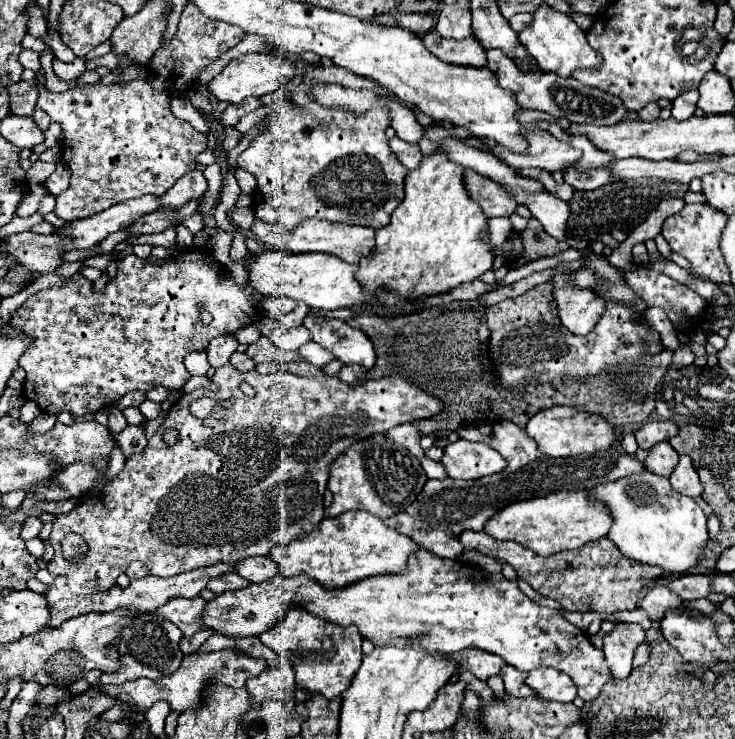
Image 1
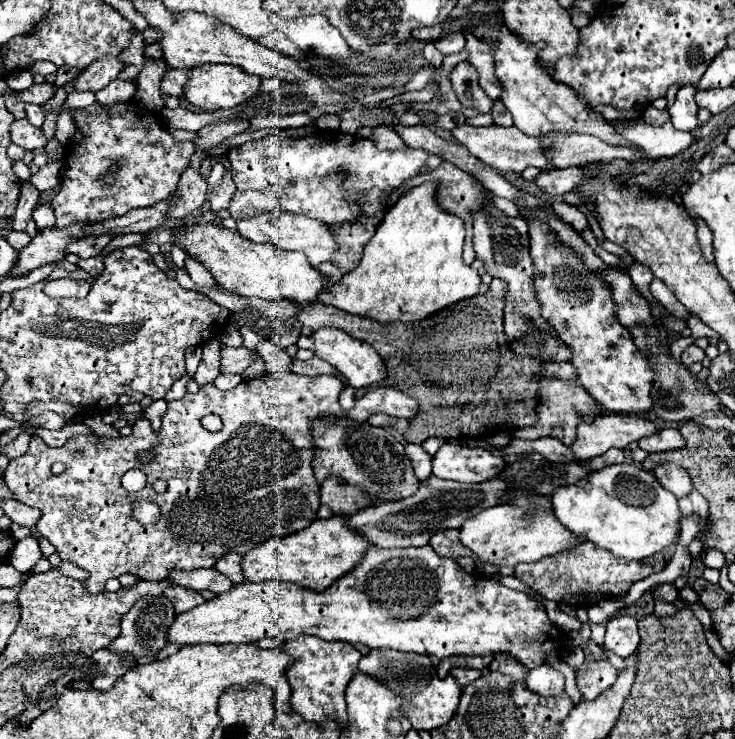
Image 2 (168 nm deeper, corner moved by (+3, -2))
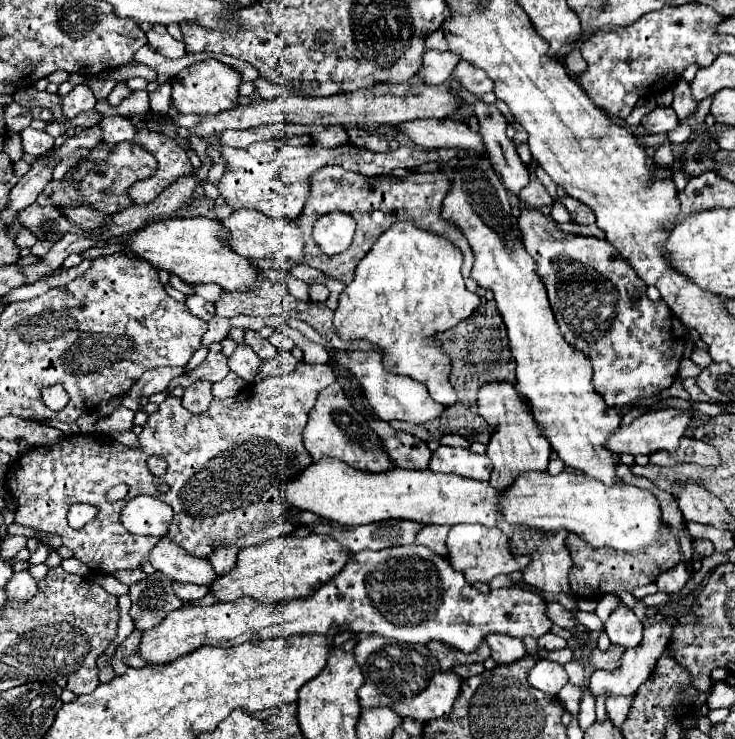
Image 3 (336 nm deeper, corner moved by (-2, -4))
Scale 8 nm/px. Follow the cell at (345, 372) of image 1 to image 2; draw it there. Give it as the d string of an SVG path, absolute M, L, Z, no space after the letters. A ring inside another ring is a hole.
M312 357L308 361L292 361L292 371L302 373L302 375L332 375L332 377L338 377L348 387L348 381L344 379L344 375L340 375L340 371L334 369L334 365L318 357Z

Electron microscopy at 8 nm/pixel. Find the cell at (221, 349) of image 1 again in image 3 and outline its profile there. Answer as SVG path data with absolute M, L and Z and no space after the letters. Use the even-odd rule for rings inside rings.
M193 383L191 387L185 389L183 397L183 407L191 413L203 413L205 409L209 409L209 403L213 401L213 393L211 393L211 383Z

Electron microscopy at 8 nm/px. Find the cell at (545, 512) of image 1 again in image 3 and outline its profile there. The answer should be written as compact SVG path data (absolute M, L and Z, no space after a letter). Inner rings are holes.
M453 525L447 535L447 559L455 571L461 571L465 575L465 581L469 585L475 583L489 583L497 575L509 575L513 571L525 569L529 559L527 557L513 557L509 551L507 537L497 529L487 529L483 525Z

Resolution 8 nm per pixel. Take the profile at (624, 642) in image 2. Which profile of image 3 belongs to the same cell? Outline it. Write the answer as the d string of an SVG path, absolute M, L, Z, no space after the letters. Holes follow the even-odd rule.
M619 603L617 609L613 609L613 613L609 615L609 619L605 623L605 633L609 635L611 643L617 643L617 645L623 645L629 649L629 647L639 645L643 625L625 603Z

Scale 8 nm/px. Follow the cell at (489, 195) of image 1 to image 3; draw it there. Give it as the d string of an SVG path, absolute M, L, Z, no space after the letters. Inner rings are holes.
M327 165L323 169L315 171L313 177L309 177L309 189L311 189L309 203L305 203L305 211L297 217L297 223L305 235L305 259L301 259L301 263L307 263L309 267L325 273L327 277L339 279L347 285L355 277L353 273L355 273L357 263L369 253L369 249L373 247L377 237L381 237L393 223L409 219L411 223L417 223L417 227L421 227L423 231L433 231L435 235L449 239L449 243L453 243L459 251L463 251L461 273L467 279L471 273L471 265L473 265L473 251L469 249L463 235L455 227L451 227L451 231L447 231L449 223L445 223L439 217L441 203L449 191L449 187L451 187L451 181L445 177L445 173L439 173L439 171L413 173L403 179L397 179L393 175L365 177L365 175L351 173L351 171L345 171L343 167L333 167L333 165ZM325 209L345 209L357 223L353 243L349 245L347 251L343 251L335 257L325 257L317 249L317 245L311 241L311 235L309 235L309 217L319 217L319 215L323 215Z

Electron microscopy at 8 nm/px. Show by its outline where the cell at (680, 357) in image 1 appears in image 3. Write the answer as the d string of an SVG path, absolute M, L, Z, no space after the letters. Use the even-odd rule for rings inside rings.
M695 349L695 351L693 351L693 355L691 355L691 361L693 361L697 367L701 367L701 369L713 363L711 355L709 355L705 349Z

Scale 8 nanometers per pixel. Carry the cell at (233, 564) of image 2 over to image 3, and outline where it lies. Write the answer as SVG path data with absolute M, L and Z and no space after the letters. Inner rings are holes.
M217 547L213 549L213 555L209 555L209 561L217 575L225 575L235 567L237 561L237 547Z

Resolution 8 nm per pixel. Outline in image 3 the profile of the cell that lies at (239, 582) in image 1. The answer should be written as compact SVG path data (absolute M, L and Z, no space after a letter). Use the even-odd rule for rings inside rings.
M165 535L157 543L157 547L153 547L153 551L149 553L149 561L169 579L181 583L197 583L209 587L217 577L207 559L197 559L195 555L189 555L185 549L165 539Z

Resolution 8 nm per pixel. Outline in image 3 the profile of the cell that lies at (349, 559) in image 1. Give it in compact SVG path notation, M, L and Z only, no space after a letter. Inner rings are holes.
M309 533L307 537L275 537L265 543L253 545L239 549L237 553L237 563L231 573L221 575L213 581L213 587L209 587L211 595L219 603L229 603L239 597L251 597L257 599L259 603L277 603L277 601L289 601L289 599L299 599L299 597L309 597L313 595L321 585L331 581L349 561L349 551L341 547L331 535L315 535Z

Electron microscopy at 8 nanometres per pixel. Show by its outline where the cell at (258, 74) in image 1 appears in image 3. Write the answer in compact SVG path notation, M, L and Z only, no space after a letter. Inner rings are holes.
M205 59L205 61L199 61L199 63L193 63L191 67L179 71L175 75L175 79L171 81L171 101L173 105L179 109L179 113L195 113L195 115L207 115L207 113L221 113L221 111L227 111L227 109L233 109L237 105L237 87L241 83L241 75L215 61L215 59Z

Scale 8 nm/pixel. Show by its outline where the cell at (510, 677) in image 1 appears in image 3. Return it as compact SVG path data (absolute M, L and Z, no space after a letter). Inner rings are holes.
M485 635L485 641L491 647L491 657L501 663L513 663L521 659L527 651L521 639L509 639L509 635Z

